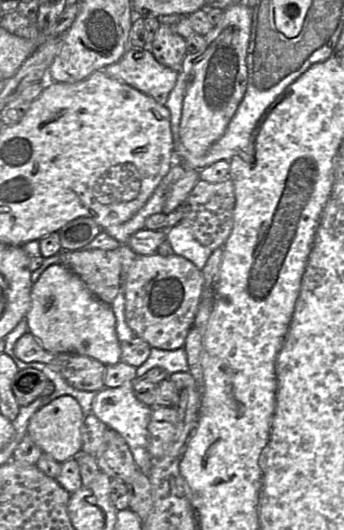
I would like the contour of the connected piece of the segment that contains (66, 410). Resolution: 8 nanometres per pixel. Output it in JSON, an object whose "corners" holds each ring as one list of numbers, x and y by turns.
{"corners":[[62,395,49,404,40,407,31,417,27,434,44,452,51,455,57,462,74,458,81,451,81,426,84,414,77,400,69,395]]}

